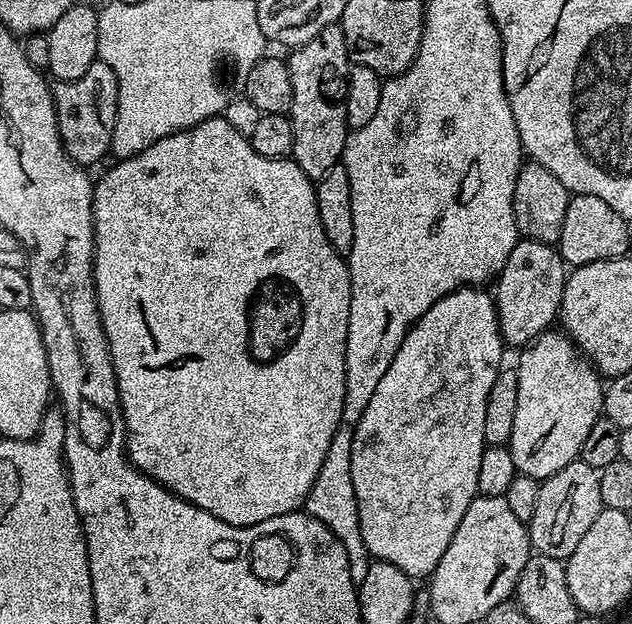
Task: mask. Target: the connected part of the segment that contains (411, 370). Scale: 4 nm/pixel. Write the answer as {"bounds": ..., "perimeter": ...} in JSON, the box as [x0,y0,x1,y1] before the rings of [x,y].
{"bounds":[350,286,506,580],"perimeter":[[[462,286],[442,296],[408,329],[394,360],[390,360],[390,368],[386,368],[386,376],[378,380],[378,388],[374,388],[370,404],[366,404],[360,414],[352,437],[350,477],[354,479],[354,496],[358,500],[358,524],[362,540],[373,559],[394,564],[394,568],[402,568],[402,572],[406,572],[406,576],[414,580],[427,579],[434,568],[438,568],[438,560],[442,560],[446,548],[450,548],[450,540],[454,540],[454,532],[458,532],[458,524],[462,524],[466,508],[470,508],[472,501],[478,497],[478,467],[485,448],[482,428],[486,424],[486,400],[490,396],[490,388],[494,388],[494,380],[505,365],[504,350],[506,351],[504,336],[500,333],[500,315],[496,313],[495,297],[484,290],[487,289]]]}

